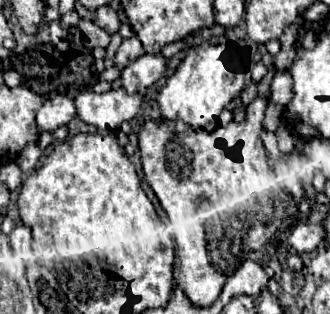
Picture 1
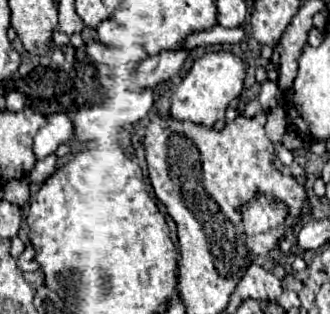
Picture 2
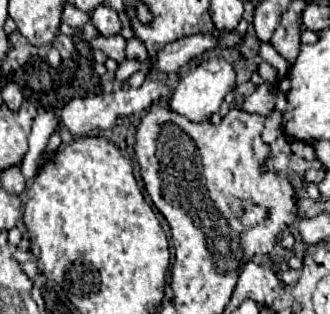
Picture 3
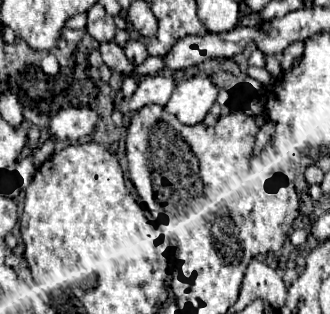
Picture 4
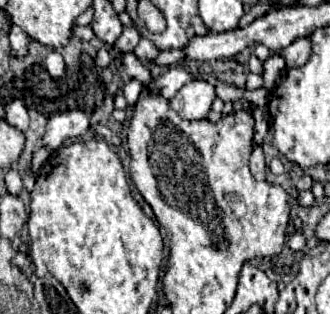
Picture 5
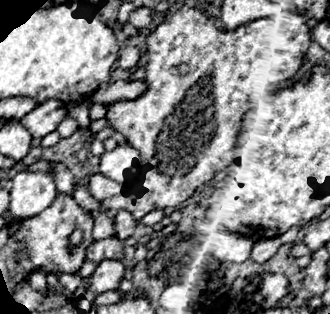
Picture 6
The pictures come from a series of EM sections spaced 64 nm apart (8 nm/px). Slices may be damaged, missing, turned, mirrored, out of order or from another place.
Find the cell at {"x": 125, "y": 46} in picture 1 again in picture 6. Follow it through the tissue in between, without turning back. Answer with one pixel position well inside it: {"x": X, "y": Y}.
{"x": 102, "y": 226}

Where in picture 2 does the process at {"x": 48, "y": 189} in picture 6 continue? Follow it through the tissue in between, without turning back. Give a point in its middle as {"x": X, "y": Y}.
{"x": 232, "y": 9}

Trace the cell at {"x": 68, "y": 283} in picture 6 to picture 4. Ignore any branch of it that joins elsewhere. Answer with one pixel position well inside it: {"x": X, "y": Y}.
{"x": 108, "y": 0}

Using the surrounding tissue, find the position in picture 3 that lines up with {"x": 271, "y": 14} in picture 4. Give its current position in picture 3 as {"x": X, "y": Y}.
{"x": 276, "y": 11}

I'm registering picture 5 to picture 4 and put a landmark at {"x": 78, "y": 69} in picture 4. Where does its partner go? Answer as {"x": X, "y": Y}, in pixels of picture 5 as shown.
{"x": 83, "y": 66}

